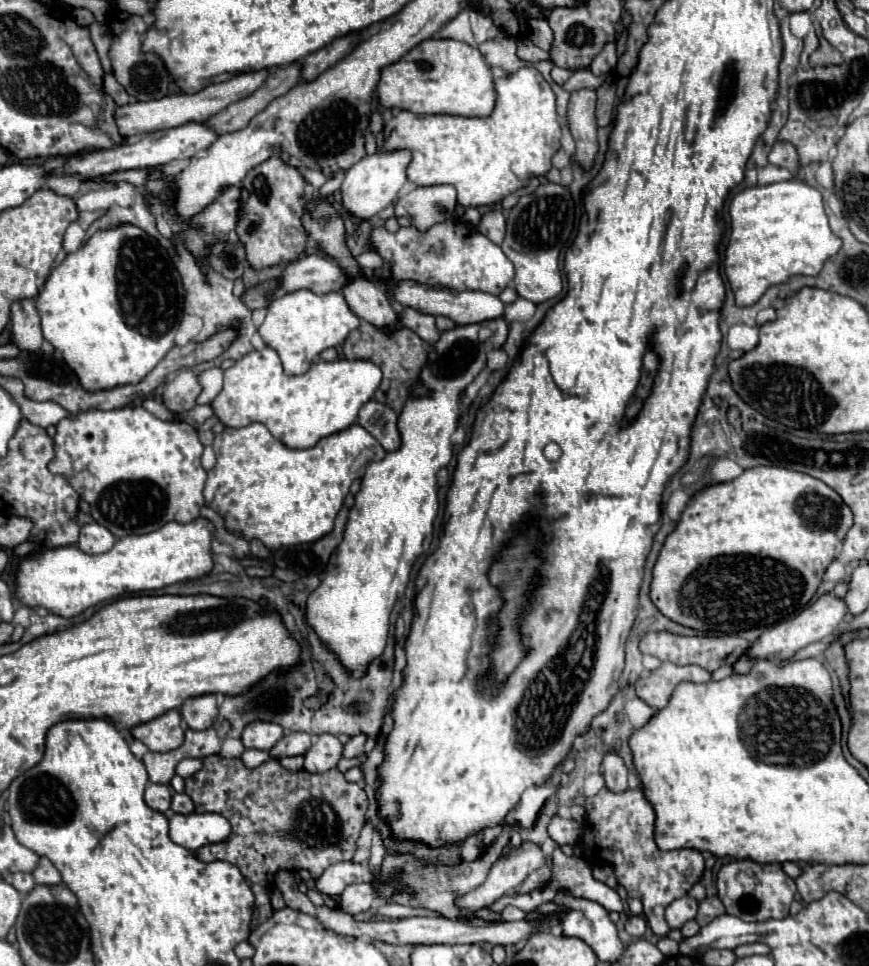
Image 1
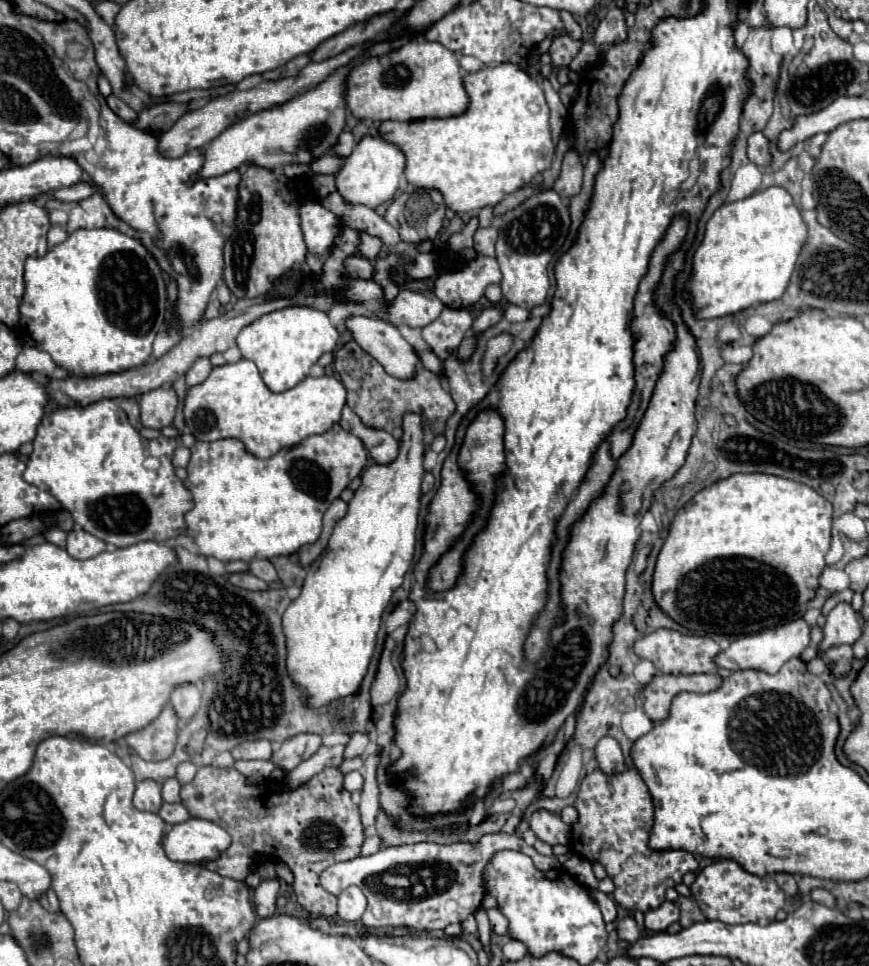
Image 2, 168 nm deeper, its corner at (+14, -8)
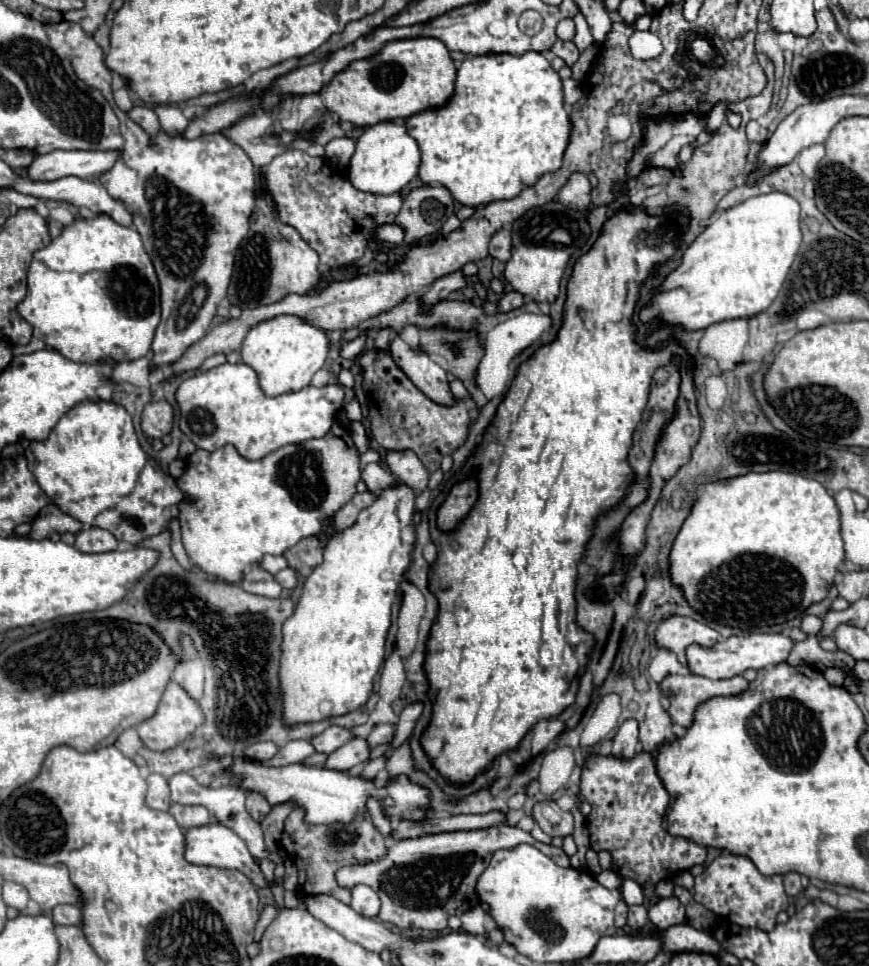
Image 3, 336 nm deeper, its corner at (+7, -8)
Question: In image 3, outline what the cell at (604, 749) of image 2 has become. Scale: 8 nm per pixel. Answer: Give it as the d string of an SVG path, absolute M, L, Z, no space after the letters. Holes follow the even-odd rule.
M631 718L619 726L613 738L613 756L633 758L637 754L637 746L639 746L639 724Z

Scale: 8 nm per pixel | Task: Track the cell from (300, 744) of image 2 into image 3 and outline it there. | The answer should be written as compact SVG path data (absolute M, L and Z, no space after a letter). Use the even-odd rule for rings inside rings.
M329 726L325 732L321 732L319 736L315 736L311 740L311 744L315 746L317 752L325 752L331 754L337 748L341 748L343 744L347 744L351 738L355 738L353 728L341 728L341 726Z

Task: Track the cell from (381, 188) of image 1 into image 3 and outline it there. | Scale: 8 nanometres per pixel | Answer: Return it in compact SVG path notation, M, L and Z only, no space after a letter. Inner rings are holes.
M385 120L365 128L365 132L359 136L355 154L349 164L349 180L357 190L387 196L403 190L417 176L419 164L421 164L421 150L417 142L407 134L405 124Z

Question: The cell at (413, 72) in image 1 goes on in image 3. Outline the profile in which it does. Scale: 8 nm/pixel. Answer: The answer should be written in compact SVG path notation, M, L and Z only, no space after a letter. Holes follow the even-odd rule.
M407 38L407 40L391 40L383 44L383 48L365 60L351 62L343 72L335 74L335 78L319 90L319 96L325 108L339 116L341 122L351 122L353 126L373 126L383 120L409 118L425 108L441 106L453 94L457 68L449 58L449 50L437 38Z

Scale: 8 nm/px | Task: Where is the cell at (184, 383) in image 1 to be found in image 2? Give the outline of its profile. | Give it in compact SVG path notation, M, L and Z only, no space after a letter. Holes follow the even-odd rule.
M162 386L142 394L140 396L142 426L158 428L158 430L162 430L164 426L170 426L174 420L176 408L178 408L178 396L170 386Z

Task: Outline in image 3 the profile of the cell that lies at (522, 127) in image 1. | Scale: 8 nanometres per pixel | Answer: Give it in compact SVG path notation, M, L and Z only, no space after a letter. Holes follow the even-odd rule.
M527 52L523 56L513 56L513 54L483 54L483 56L469 56L467 60L461 62L457 68L457 80L455 80L455 94L447 100L445 106L431 108L419 114L413 114L405 120L407 132L417 140L421 148L421 166L419 166L419 178L425 184L441 184L445 186L455 200L459 200L463 206L485 206L493 200L505 200L505 198L515 198L523 188L533 186L543 174L559 170L563 162L563 152L569 144L571 136L571 118L563 106L563 84L559 74L553 70L551 62L541 54L541 52Z

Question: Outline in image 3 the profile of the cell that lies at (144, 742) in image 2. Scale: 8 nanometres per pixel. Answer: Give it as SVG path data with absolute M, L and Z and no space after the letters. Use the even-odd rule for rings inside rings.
M169 680L167 688L165 688L165 692L161 696L157 712L151 718L147 718L141 724L137 724L137 734L139 734L139 738L143 740L143 744L147 748L163 752L163 750L169 750L169 748L175 748L177 744L181 744L203 722L205 722L205 714L199 708L199 704L175 680Z

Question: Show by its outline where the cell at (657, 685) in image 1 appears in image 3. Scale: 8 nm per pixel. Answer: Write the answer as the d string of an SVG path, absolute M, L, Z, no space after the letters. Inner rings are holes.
M669 674L661 682L661 692L669 700L669 714L675 724L689 728L699 704L715 696L737 696L749 688L743 676L733 676L729 680L709 680L695 674L673 676Z

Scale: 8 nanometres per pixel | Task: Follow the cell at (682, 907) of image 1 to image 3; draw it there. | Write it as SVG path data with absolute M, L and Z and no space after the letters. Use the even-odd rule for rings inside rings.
M675 896L661 898L653 906L649 906L649 918L659 930L665 930L675 924L683 924L685 922L685 906Z

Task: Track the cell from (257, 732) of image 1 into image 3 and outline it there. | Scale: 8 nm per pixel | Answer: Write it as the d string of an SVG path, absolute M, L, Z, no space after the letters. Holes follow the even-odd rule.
M257 742L255 746L249 746L245 750L245 756L251 760L257 760L257 762L271 760L275 754L277 754L277 746L273 742Z

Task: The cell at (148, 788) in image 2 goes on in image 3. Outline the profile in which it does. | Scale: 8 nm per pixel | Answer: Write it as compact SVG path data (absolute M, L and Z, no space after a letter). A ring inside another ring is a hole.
M149 774L147 776L147 806L155 810L169 810L171 798L169 798L169 786L167 780L161 774Z

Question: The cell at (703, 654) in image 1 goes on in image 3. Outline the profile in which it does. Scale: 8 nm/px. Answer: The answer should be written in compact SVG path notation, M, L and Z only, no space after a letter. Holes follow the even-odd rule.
M669 616L665 618L655 632L657 646L663 646L677 654L681 664L685 662L685 648L689 644L701 644L701 646L713 646L721 640L721 634L713 628L687 618L687 616Z

